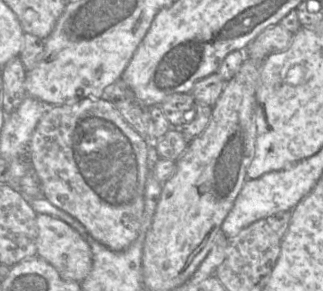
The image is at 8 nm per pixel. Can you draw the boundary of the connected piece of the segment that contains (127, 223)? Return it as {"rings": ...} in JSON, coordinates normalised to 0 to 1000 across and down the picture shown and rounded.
{"rings":[[[263,340],[238,354],[152,368],[121,412],[96,478],[84,498],[87,550],[118,615],[133,674],[170,711],[204,729],[241,756],[269,797],[300,832],[337,859],[378,866],[390,859],[427,814],[449,718],[449,636],[467,581],[458,564],[467,498],[443,467],[421,454],[375,399],[353,354],[322,340]]]}

